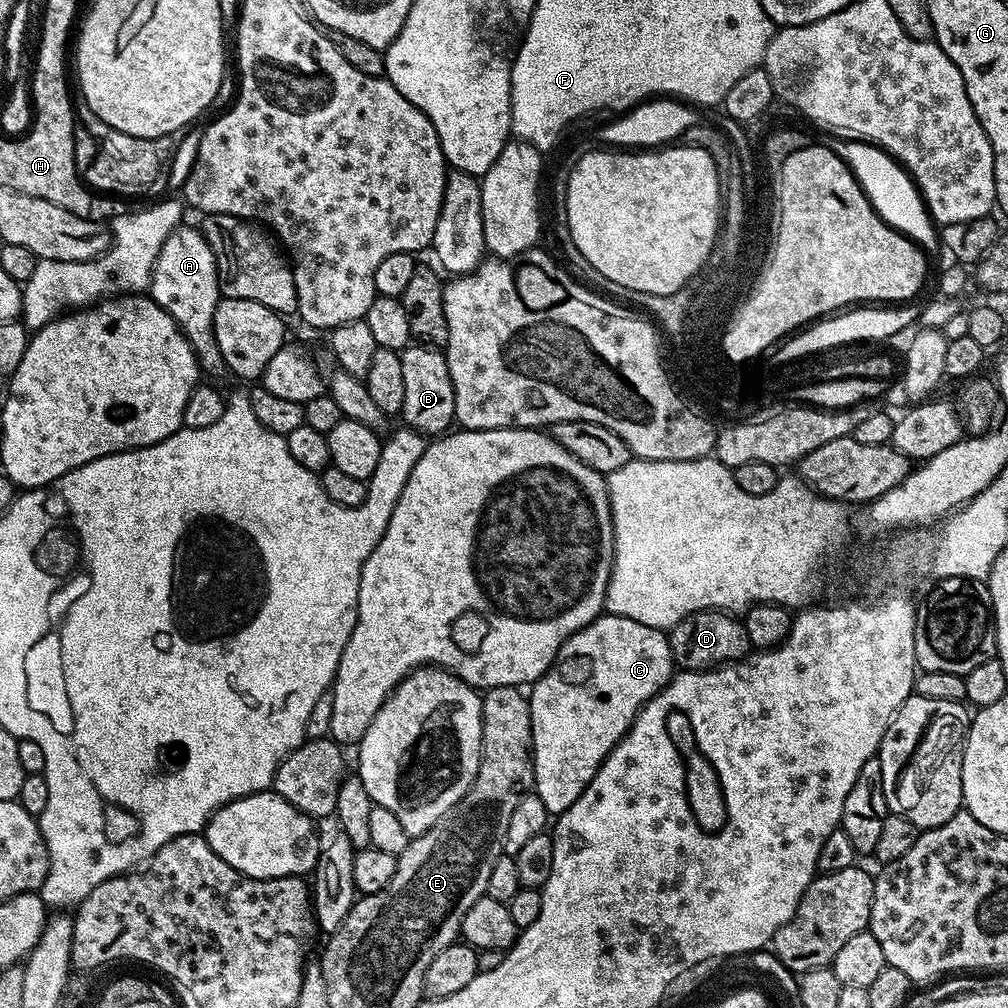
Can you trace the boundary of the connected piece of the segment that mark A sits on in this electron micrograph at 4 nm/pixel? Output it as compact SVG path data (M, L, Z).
M181 224L167 236L155 260L148 294L182 329L195 352L201 371L210 378L225 375L225 360L218 348L217 339L214 338L213 328L214 310L222 298L220 280L217 278L217 262L213 250L201 229Z

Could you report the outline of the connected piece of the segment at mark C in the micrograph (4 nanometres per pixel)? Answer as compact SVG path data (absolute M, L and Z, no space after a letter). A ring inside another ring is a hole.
M601 614L594 622L566 638L548 673L531 685L528 702L532 715L534 792L542 798L542 806L546 806L549 814L564 812L580 797L610 750L628 733L644 703L657 696L673 675L667 635L659 628L634 622L634 618Z

